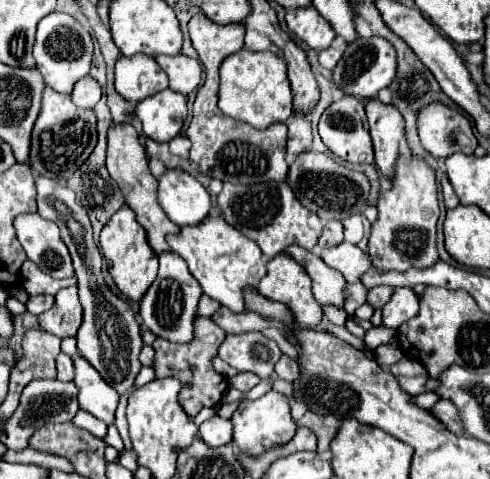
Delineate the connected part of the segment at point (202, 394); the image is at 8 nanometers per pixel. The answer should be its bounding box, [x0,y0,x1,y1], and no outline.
[154,317,228,417]

